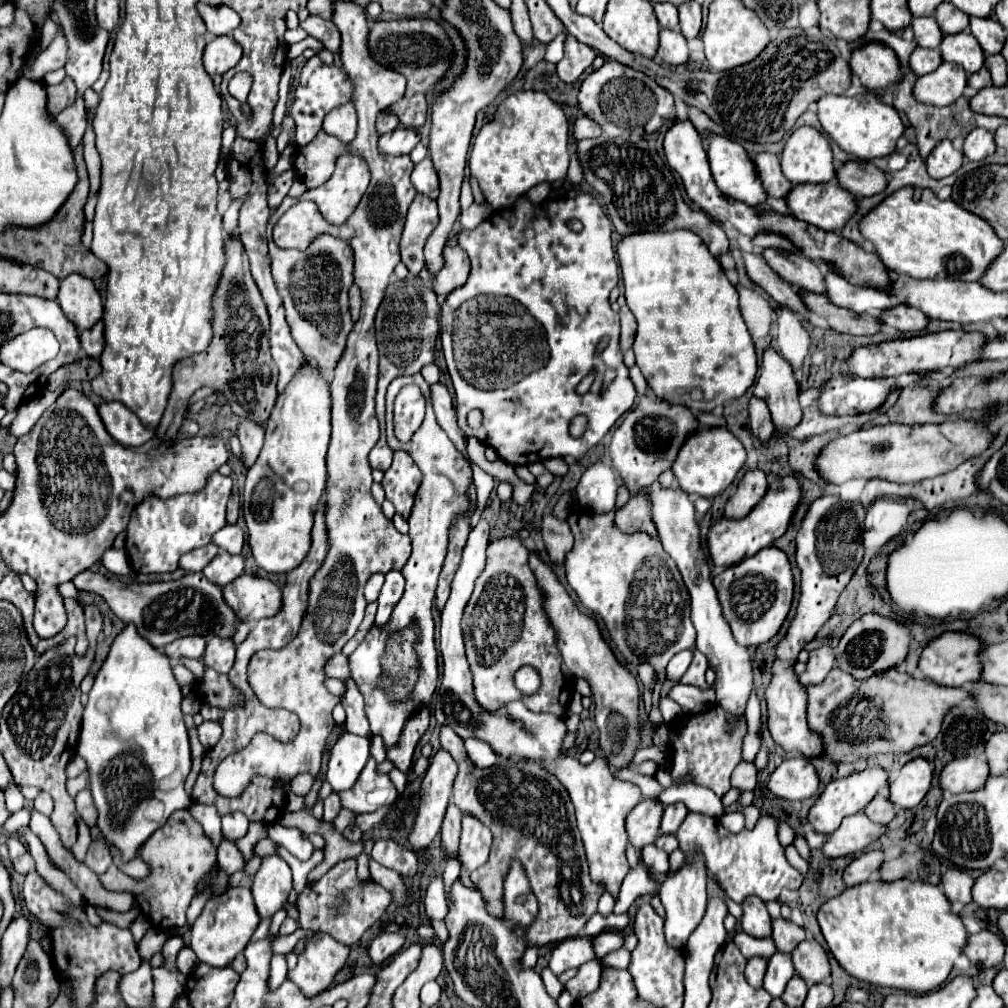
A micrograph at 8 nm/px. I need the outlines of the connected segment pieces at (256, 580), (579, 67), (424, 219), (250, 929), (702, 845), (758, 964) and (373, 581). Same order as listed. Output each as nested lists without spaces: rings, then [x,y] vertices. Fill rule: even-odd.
[[[240,575],[230,585],[224,585],[222,597],[242,621],[274,617],[282,609],[282,591],[278,585],[254,575]]]
[[[572,35],[566,37],[566,49],[564,49],[564,59],[556,65],[556,75],[564,83],[574,83],[596,59],[596,51],[590,49],[584,43],[578,43]]]
[[[418,193],[408,209],[400,239],[402,263],[410,269],[410,275],[418,275],[418,269],[424,267],[426,237],[430,237],[436,225],[438,225],[436,199]]]
[[[230,887],[224,893],[212,897],[204,905],[200,917],[194,921],[192,931],[190,931],[190,935],[192,935],[190,947],[202,963],[212,965],[212,967],[226,967],[232,963],[232,959],[238,953],[244,951],[244,947],[248,945],[258,923],[260,923],[260,917],[256,913],[250,889],[248,887]]]
[[[690,811],[682,827],[676,831],[676,837],[682,853],[686,855],[686,863],[700,855],[718,887],[736,903],[742,903],[748,895],[756,895],[762,901],[776,901],[782,889],[796,891],[804,881],[804,875],[784,857],[784,847],[776,837],[774,817],[762,815],[752,831],[742,829],[740,833],[730,833],[722,827],[720,819]]]
[[[752,957],[748,959],[746,963],[746,979],[752,987],[762,987],[762,979],[764,979],[764,973],[766,973],[766,965],[768,961],[764,957]]]
[[[374,573],[368,583],[366,583],[366,589],[364,589],[364,595],[366,595],[366,601],[372,603],[378,599],[380,595],[380,589],[382,589],[382,583],[384,583],[384,573]]]

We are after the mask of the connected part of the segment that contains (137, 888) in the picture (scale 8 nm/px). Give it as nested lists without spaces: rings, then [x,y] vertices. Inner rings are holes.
[[[188,809],[174,811],[166,825],[156,829],[152,837],[138,849],[138,857],[150,865],[150,875],[144,879],[132,879],[126,873],[118,871],[118,867],[110,867],[104,875],[100,875],[100,883],[108,891],[124,891],[134,893],[136,901],[148,905],[150,921],[160,929],[176,929],[186,923],[186,911],[190,901],[198,891],[198,883],[212,871],[216,865],[216,851],[210,839],[204,835],[202,825],[190,815]]]

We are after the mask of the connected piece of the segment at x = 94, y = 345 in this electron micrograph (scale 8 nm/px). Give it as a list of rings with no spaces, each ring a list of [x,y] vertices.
[[[98,321],[94,327],[82,331],[80,343],[82,343],[82,351],[88,357],[94,357],[94,359],[100,357],[104,345],[106,345],[106,341],[104,341],[104,321]]]

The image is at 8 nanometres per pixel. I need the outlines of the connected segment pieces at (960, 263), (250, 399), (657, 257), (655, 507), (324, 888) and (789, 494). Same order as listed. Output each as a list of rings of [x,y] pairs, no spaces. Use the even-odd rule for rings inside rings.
[[[898,189],[876,205],[858,223],[864,239],[874,243],[882,263],[914,279],[958,279],[978,281],[1004,241],[978,215],[962,209],[954,201],[940,201],[930,189]]]
[[[228,237],[224,241],[224,249],[226,249],[226,265],[222,269],[222,279],[218,279],[218,289],[214,291],[212,297],[214,337],[206,353],[200,353],[198,357],[192,359],[196,361],[194,363],[196,369],[192,373],[194,379],[176,379],[176,383],[172,383],[166,417],[162,417],[160,427],[156,431],[158,435],[164,435],[166,441],[172,441],[176,437],[176,431],[184,419],[184,405],[198,387],[212,387],[214,391],[220,389],[220,393],[232,407],[234,415],[250,417],[258,423],[266,423],[278,397],[276,393],[278,367],[272,361],[268,345],[266,305],[250,273],[250,263],[246,251],[242,249],[240,239]]]
[[[676,229],[670,233],[632,233],[630,237],[620,237],[616,253],[626,285],[626,303],[638,321],[632,351],[650,389],[664,401],[682,403],[694,413],[712,411],[716,405],[722,405],[728,399],[742,397],[756,375],[754,343],[740,315],[738,291],[726,279],[718,259],[710,255],[702,239],[686,229]],[[694,387],[702,387],[702,403],[688,399],[688,393]],[[678,389],[684,389],[686,395],[680,395]]]
[[[658,483],[650,487],[648,493],[652,501],[652,517],[658,529],[658,537],[664,545],[664,549],[670,553],[674,563],[678,565],[684,585],[690,593],[690,619],[694,623],[694,629],[698,633],[696,647],[708,657],[710,669],[716,671],[716,699],[718,705],[722,705],[730,717],[744,715],[746,699],[752,691],[752,665],[750,665],[750,653],[748,647],[742,647],[734,641],[730,627],[726,625],[726,619],[722,617],[722,607],[716,597],[716,589],[712,585],[708,559],[702,551],[700,543],[700,527],[696,521],[696,509],[692,501],[688,499],[688,493],[682,489],[662,489]]]
[[[346,859],[340,861],[338,865],[334,865],[322,879],[312,881],[304,887],[304,891],[298,895],[298,925],[304,931],[310,929],[320,929],[328,935],[332,935],[337,941],[351,946],[360,940],[362,933],[366,929],[370,929],[378,917],[382,917],[388,909],[388,905],[392,903],[392,895],[378,883],[374,881],[360,881],[356,875],[356,861],[354,859]],[[346,895],[350,895],[350,909],[346,909],[346,913],[336,913],[334,901],[342,903],[342,899],[346,899]]]
[[[784,475],[768,485],[766,497],[762,497],[762,505],[758,505],[758,509],[752,509],[742,521],[726,523],[726,517],[716,521],[708,531],[708,551],[710,551],[710,559],[714,561],[714,565],[732,567],[740,563],[742,559],[756,555],[762,547],[772,545],[778,537],[786,533],[790,519],[800,505],[802,495],[804,495],[804,489],[798,483],[798,479]]]

